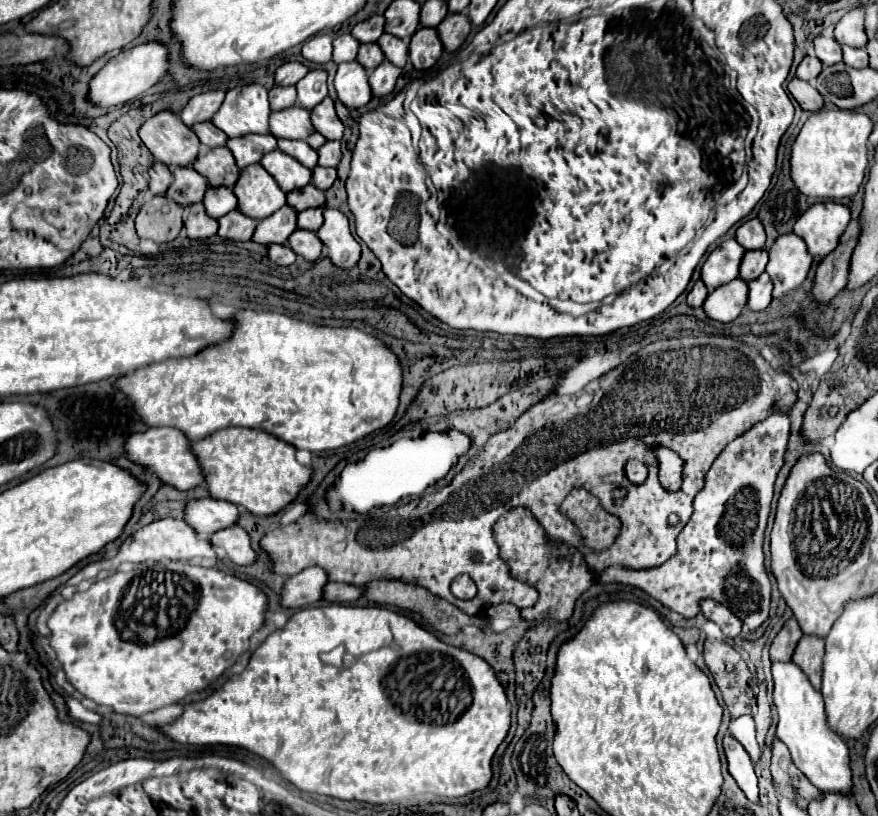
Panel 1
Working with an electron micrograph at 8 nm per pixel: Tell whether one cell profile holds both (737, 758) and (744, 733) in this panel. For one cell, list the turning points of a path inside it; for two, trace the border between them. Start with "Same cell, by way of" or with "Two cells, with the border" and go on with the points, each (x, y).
Two cells, with the border (729, 733), (740, 742), (741, 747), (745, 748), (745, 751), (748, 752), (754, 763)

